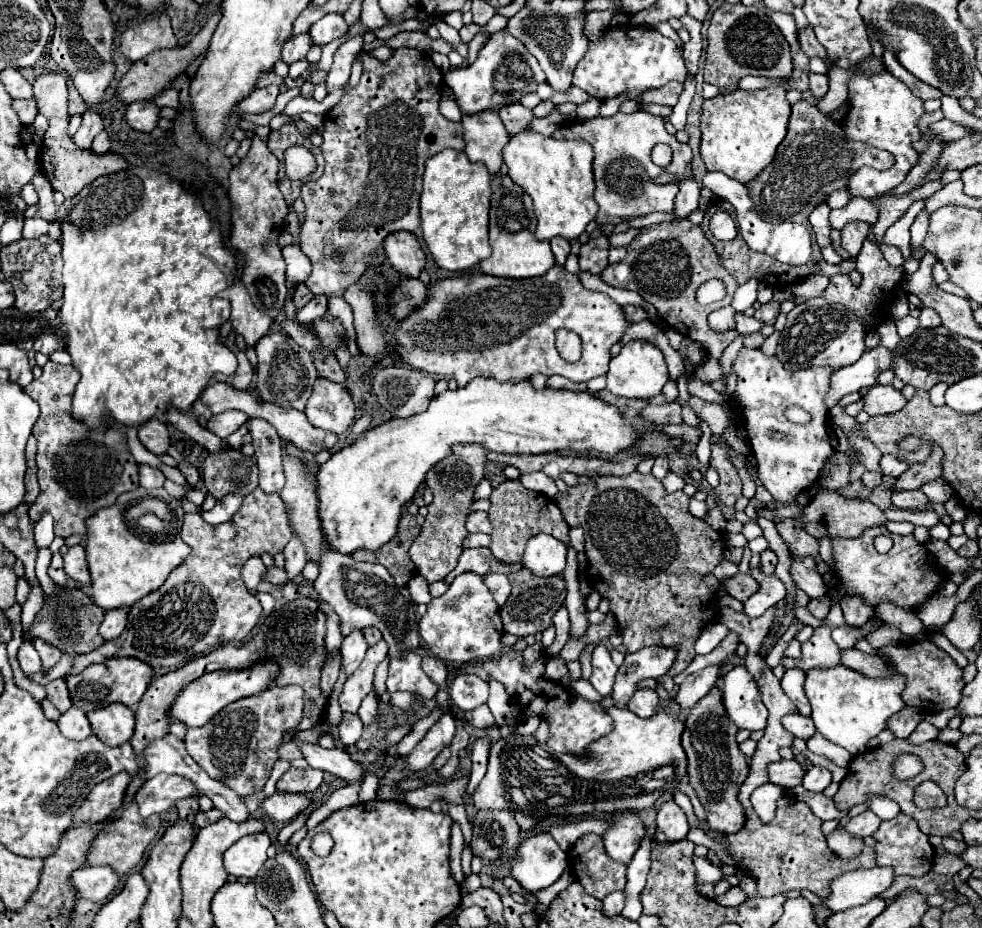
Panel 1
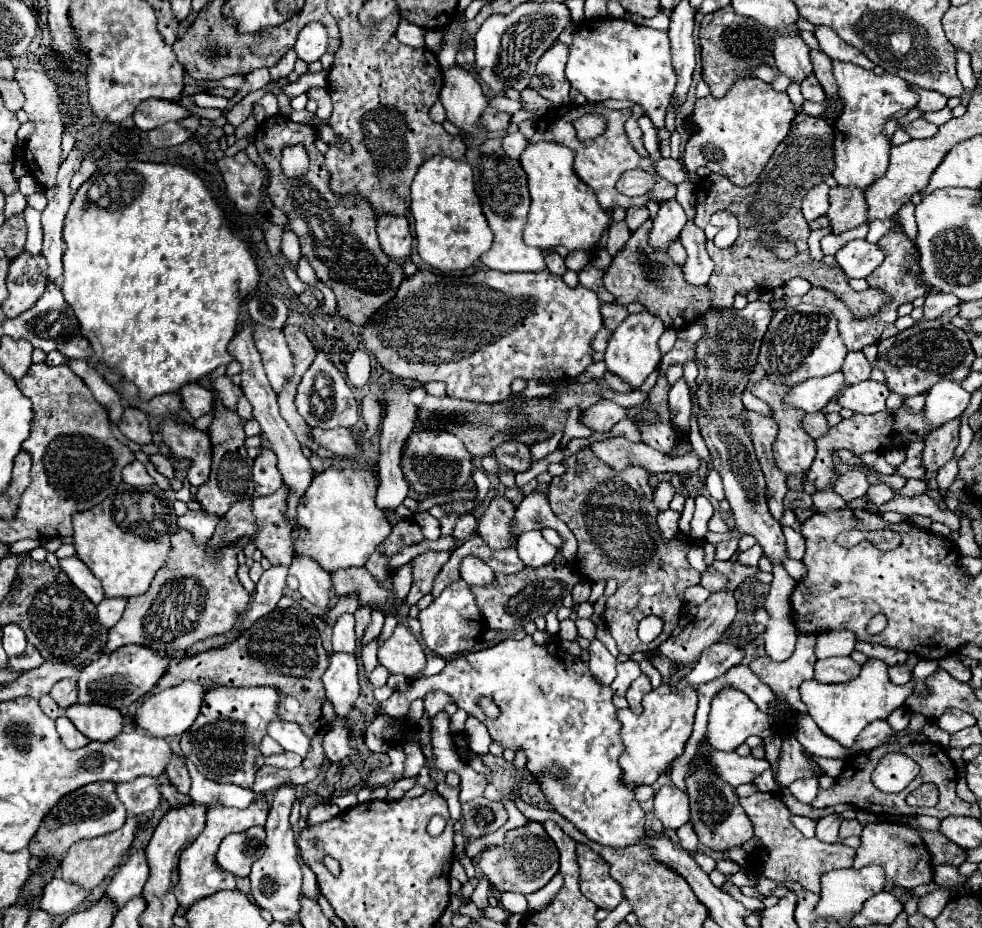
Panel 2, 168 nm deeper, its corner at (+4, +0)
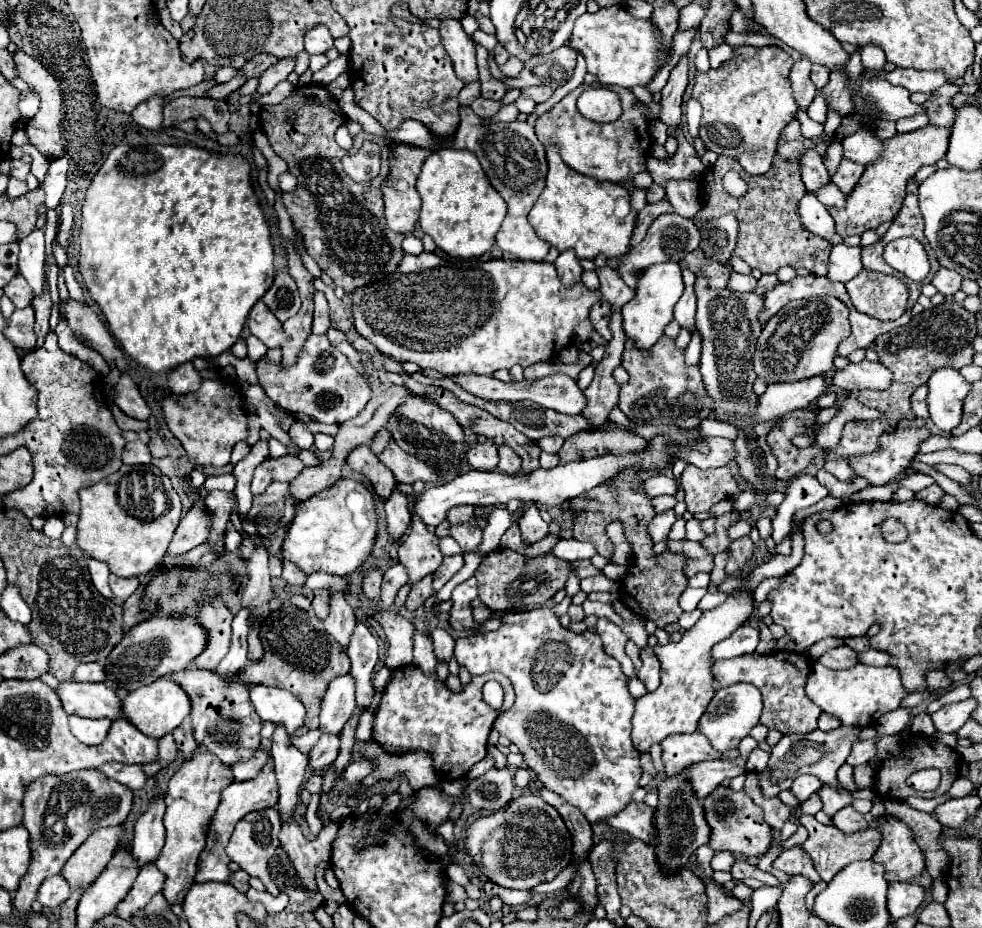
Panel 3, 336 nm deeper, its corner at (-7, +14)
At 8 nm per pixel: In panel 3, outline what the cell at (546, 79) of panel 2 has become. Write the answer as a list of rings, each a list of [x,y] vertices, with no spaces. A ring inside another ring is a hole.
[[[560,46],[550,54],[540,56],[536,64],[526,64],[518,78],[506,78],[506,86],[510,88],[526,88],[526,86],[564,86],[574,72],[576,52],[570,46]]]

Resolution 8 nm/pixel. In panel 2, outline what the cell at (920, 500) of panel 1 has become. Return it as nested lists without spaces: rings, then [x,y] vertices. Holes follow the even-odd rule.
[[[871,484],[869,490],[867,490],[867,498],[869,498],[871,502],[879,504],[879,506],[885,504],[885,502],[889,502],[893,494],[895,494],[895,492],[893,492],[887,484]]]

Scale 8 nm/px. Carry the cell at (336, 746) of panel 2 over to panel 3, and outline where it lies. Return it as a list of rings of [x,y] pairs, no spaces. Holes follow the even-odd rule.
[[[322,734],[318,744],[310,752],[310,766],[314,770],[326,770],[328,766],[334,764],[336,756],[340,750],[340,734]]]

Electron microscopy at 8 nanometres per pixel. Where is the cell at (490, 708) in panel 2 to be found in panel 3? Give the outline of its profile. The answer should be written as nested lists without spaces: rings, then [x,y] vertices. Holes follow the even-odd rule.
[[[410,664],[410,666],[402,666],[394,672],[392,680],[388,682],[382,702],[378,706],[378,712],[374,716],[374,740],[378,740],[380,744],[388,744],[392,748],[400,748],[402,752],[408,750],[428,750],[434,754],[434,766],[436,766],[436,774],[442,774],[446,780],[456,780],[466,776],[466,772],[480,762],[486,756],[486,742],[488,742],[488,734],[492,728],[492,722],[496,718],[496,712],[492,708],[488,708],[488,704],[482,700],[482,686],[488,680],[498,680],[502,684],[504,691],[504,699],[502,709],[504,711],[510,709],[515,701],[515,693],[512,684],[508,682],[508,678],[504,678],[500,672],[490,672],[490,674],[482,674],[472,678],[472,682],[468,686],[464,686],[458,694],[452,694],[444,682],[440,682],[434,676],[424,676],[420,672],[418,666]]]

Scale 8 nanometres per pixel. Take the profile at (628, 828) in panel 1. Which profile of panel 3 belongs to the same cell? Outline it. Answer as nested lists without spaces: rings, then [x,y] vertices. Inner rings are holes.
[[[536,608],[518,614],[502,616],[504,626],[496,632],[470,634],[456,640],[456,660],[470,676],[480,676],[486,670],[502,672],[514,686],[516,702],[510,710],[502,712],[497,699],[484,699],[498,712],[494,728],[510,738],[512,744],[524,754],[524,762],[530,770],[538,774],[538,780],[560,794],[568,804],[580,808],[590,824],[606,822],[612,814],[620,814],[632,794],[640,788],[640,752],[632,746],[632,714],[634,698],[626,690],[626,676],[620,664],[608,656],[602,648],[602,640],[596,632],[574,634],[564,628],[558,616],[548,608]]]

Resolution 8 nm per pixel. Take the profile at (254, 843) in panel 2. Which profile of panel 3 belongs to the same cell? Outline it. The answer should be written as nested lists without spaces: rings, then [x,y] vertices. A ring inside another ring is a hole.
[[[268,808],[268,810],[260,810],[260,812],[250,812],[246,814],[234,828],[232,836],[230,836],[230,842],[228,842],[228,856],[230,860],[234,860],[242,870],[246,870],[250,876],[256,876],[260,878],[266,887],[266,890],[273,896],[280,894],[280,888],[268,878],[268,864],[270,860],[274,858],[278,846],[280,846],[280,840],[278,840],[278,834],[280,834],[280,828],[282,828],[282,822],[280,822],[280,816],[278,816],[278,810],[276,808]]]

